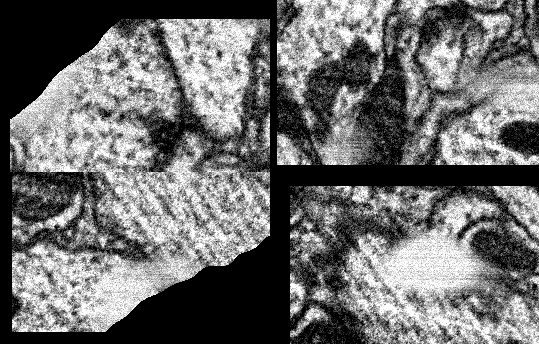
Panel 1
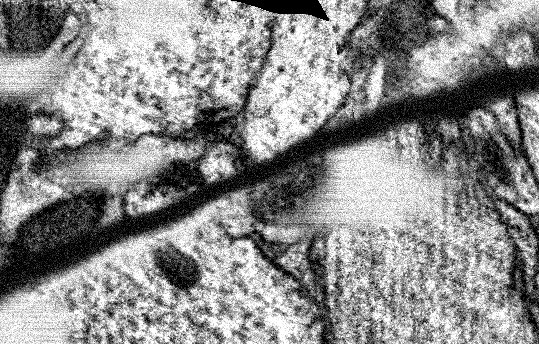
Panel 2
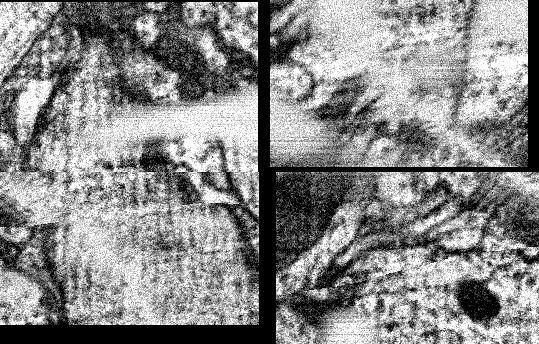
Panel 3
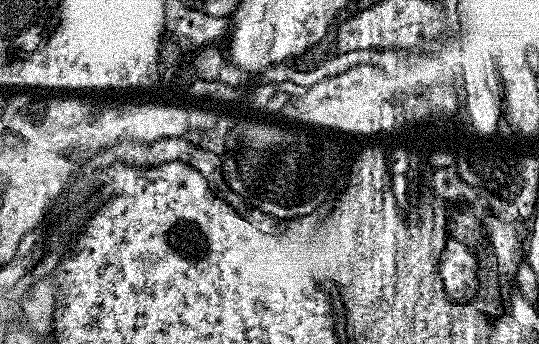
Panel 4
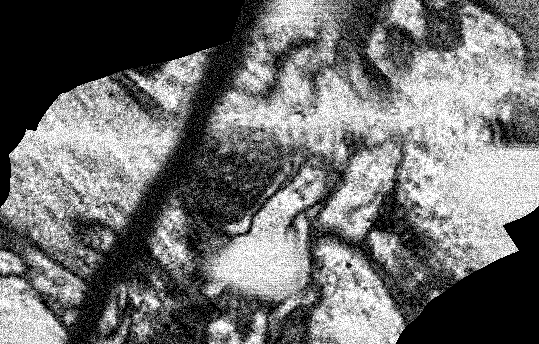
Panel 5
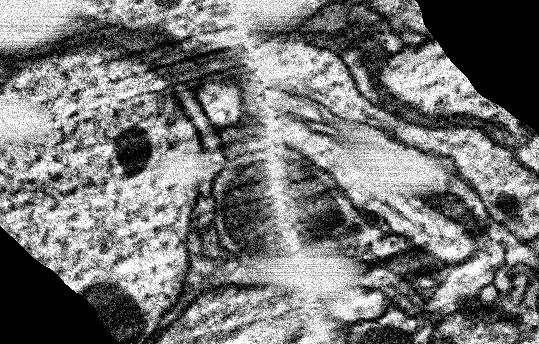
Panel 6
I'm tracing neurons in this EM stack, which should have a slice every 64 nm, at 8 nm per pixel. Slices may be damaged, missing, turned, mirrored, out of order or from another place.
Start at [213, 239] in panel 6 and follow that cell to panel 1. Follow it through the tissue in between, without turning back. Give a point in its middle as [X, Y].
[63, 237]

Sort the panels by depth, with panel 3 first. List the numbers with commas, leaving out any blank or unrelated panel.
3, 2, 1, 5, 4, 6

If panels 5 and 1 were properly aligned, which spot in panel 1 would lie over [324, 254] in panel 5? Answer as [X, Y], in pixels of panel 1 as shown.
[228, 104]

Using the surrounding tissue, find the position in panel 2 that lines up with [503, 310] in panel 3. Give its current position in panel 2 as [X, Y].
[208, 286]

